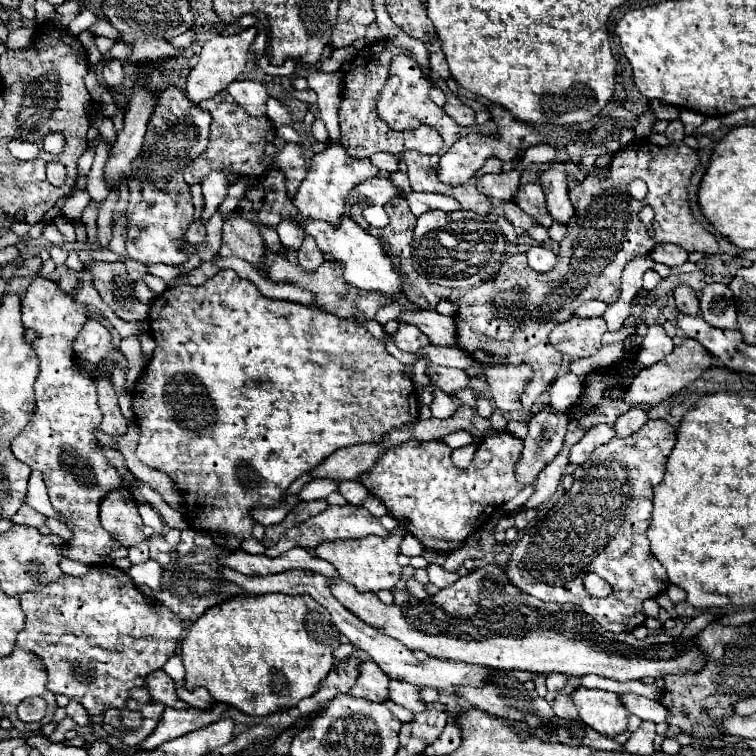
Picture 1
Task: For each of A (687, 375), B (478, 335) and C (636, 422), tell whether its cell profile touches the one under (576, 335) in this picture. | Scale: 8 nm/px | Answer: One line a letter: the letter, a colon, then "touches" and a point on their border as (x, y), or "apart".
A: apart
B: touches (554, 346)
C: apart

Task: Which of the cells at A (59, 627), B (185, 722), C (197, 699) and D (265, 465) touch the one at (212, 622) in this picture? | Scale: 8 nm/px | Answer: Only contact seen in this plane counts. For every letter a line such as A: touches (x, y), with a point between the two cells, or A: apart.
A: touches (181, 638)
B: touches (223, 702)
C: touches (202, 687)
D: apart

